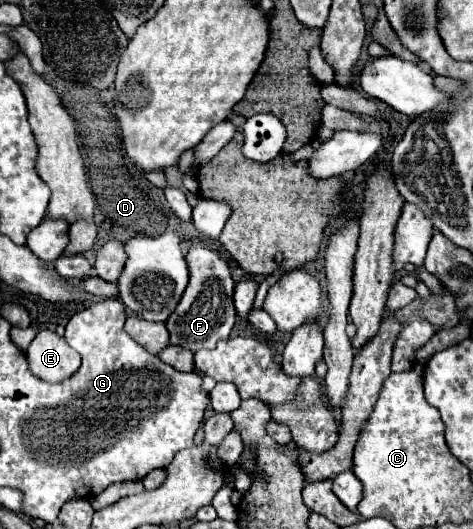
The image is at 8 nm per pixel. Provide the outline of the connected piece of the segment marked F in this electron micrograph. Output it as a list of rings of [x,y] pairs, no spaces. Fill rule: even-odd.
[[[190,248],[186,262],[190,268],[190,284],[174,314],[170,314],[170,318],[166,320],[166,328],[170,332],[170,344],[198,352],[202,348],[214,348],[218,340],[226,340],[230,336],[230,330],[236,322],[236,310],[232,302],[234,280],[230,276],[228,264],[210,248]]]

